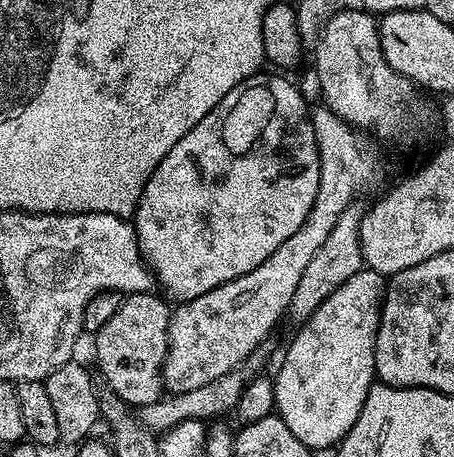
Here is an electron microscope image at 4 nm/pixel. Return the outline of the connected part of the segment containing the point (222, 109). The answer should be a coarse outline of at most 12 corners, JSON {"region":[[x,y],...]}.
{"region":[[248,76],[171,146],[131,223],[156,287],[267,262],[319,194],[310,109]]}

